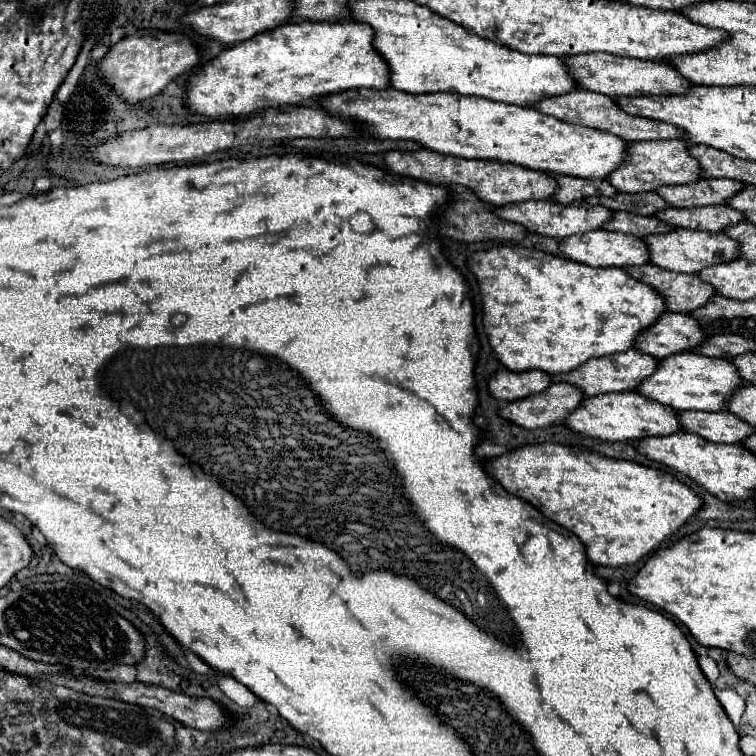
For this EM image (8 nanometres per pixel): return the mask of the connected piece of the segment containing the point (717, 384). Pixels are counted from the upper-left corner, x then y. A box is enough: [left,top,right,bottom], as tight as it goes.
[638,352,744,412]

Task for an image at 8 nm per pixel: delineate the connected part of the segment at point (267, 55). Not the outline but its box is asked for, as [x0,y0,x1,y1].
[186,22,390,118]

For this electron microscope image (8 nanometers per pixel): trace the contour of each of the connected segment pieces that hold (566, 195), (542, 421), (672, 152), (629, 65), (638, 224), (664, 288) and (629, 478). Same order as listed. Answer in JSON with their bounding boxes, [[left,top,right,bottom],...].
[[554,174,600,204],[500,382,584,428],[608,140,702,192],[566,54,692,98],[604,212,674,238],[626,264,716,312],[486,442,704,568]]

